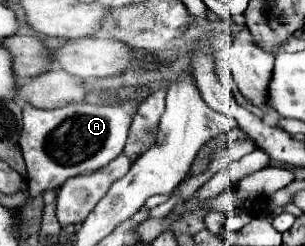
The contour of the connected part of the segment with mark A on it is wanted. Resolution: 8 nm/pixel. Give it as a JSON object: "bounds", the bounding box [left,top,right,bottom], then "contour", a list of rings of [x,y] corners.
{"bounds":[19,98,139,200],"contour":[[[131,98],[113,106],[69,104],[67,108],[41,110],[35,106],[23,108],[23,128],[19,146],[27,164],[29,198],[33,200],[47,188],[61,188],[67,178],[83,172],[95,172],[107,166],[123,152],[139,100]]]}

